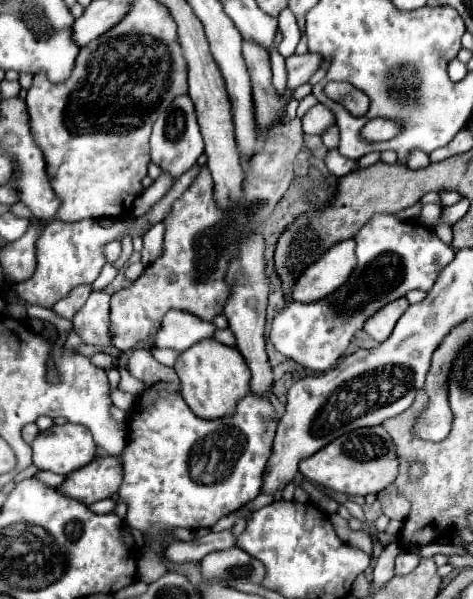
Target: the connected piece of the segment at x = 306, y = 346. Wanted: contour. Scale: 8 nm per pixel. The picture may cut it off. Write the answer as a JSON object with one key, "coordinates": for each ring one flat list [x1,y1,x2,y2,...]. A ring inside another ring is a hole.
{"coordinates":[[377,213,355,235,357,241,357,267,351,279,315,303,289,303,285,305,271,325,271,343,285,357,301,363,311,371,327,371,345,353,355,331,363,329,363,323,379,311,383,305,403,297,411,289,429,291,439,271,453,259,453,249,445,245,433,229,399,221,395,215]]}

